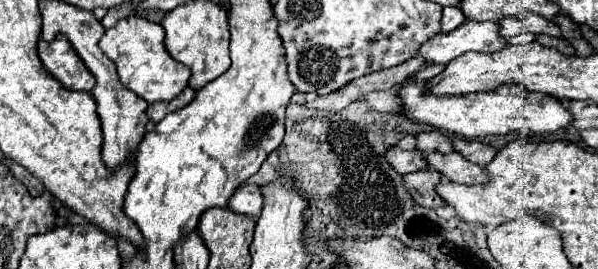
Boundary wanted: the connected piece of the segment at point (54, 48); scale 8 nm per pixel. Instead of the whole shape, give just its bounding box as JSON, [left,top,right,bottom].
[38,37,96,91]

